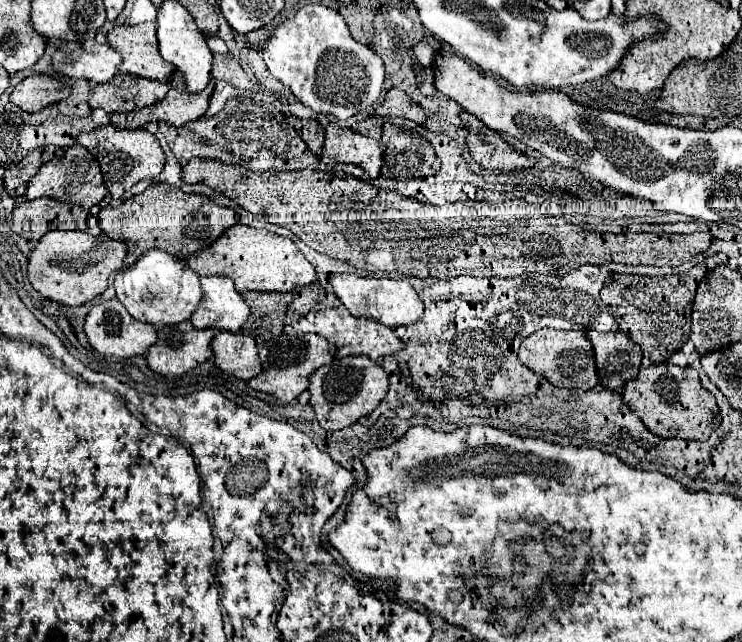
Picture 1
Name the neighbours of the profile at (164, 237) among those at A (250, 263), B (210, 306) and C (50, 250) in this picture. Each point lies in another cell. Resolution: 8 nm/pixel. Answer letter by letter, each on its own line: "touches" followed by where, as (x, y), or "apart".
A: touches (211, 244)
B: apart
C: touches (116, 239)

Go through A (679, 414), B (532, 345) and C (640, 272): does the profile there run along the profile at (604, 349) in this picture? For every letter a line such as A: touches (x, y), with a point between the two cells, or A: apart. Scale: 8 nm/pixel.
A: touches (632, 378)
B: touches (593, 357)
C: touches (633, 341)

